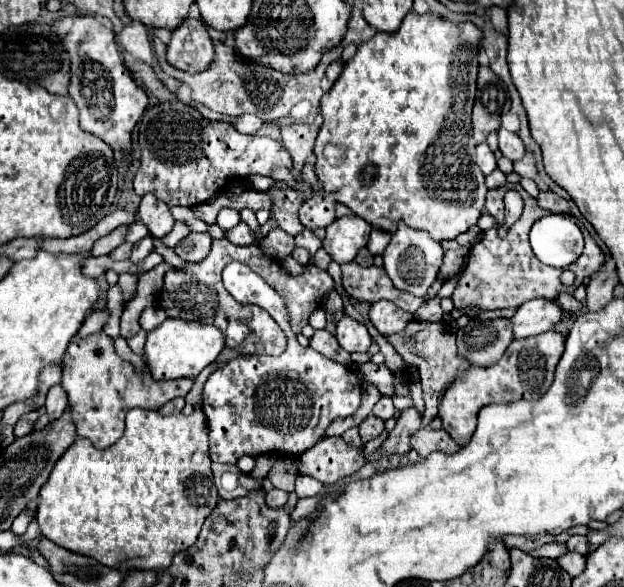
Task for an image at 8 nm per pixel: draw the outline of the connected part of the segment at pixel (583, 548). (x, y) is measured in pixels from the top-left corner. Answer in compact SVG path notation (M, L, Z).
M570 536L566 542L566 548L570 552L578 552L582 556L588 554L588 538L586 536Z

